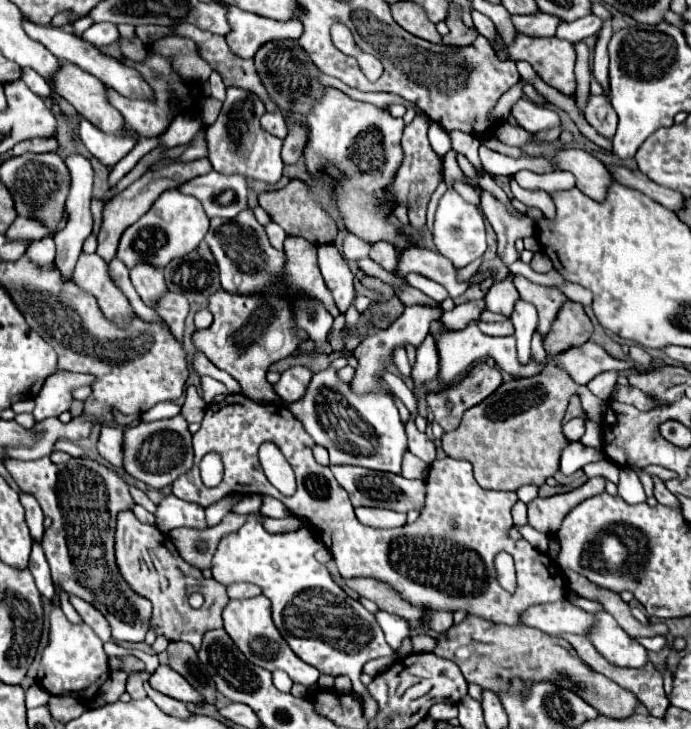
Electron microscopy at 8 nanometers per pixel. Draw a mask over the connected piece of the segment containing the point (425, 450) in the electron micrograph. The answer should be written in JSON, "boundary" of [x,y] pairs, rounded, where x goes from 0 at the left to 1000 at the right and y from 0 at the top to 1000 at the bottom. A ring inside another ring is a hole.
{"boundary":[[[599,572],[590,575],[588,580],[588,594],[590,594],[590,615],[593,621],[608,627],[614,635],[625,635],[631,627],[631,613],[627,604],[621,602],[616,594],[608,593],[599,583]]]}

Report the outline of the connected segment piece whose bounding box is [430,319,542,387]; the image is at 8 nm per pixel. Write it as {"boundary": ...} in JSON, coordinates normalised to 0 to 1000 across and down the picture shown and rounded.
{"boundary":[[[637,438],[625,440],[622,446],[622,457],[628,460],[628,468],[631,468],[631,479],[634,479],[634,501],[637,501],[637,509],[634,509],[634,525],[637,531],[648,531],[654,525],[660,525],[663,520],[669,520],[671,514],[680,512],[680,506],[686,503],[686,495],[698,492],[698,490],[712,490],[718,495],[718,501],[738,512],[738,514],[758,514],[758,517],[767,517],[767,514],[776,514],[784,509],[784,498],[776,498],[773,492],[767,492],[767,501],[750,501],[750,484],[744,484],[744,462],[709,462],[709,460],[698,460],[695,451],[689,449],[689,443],[683,440],[680,446],[674,446],[674,451],[666,451],[666,454],[654,454],[654,451],[645,451]]]}

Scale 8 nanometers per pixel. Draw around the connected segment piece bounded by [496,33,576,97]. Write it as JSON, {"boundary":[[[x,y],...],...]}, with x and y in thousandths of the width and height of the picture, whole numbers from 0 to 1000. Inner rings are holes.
{"boundary":[[[753,48],[747,51],[747,59],[732,64],[726,70],[718,70],[718,75],[724,81],[741,81],[741,84],[750,84],[750,81],[758,81],[764,84],[773,97],[793,114],[799,117],[802,122],[808,122],[810,128],[821,133],[834,130],[834,107],[831,102],[831,91],[834,86],[834,73],[831,73],[831,62],[822,59],[822,56],[813,56],[813,53],[805,53],[805,51],[761,51],[761,48]]]}

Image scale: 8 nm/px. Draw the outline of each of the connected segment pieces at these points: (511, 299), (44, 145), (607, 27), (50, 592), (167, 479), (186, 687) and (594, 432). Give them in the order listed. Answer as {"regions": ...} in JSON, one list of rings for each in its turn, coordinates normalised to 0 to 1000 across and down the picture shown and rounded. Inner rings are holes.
{"regions":[[[[735,380],[735,383],[729,383],[729,385],[718,385],[718,388],[709,394],[709,399],[706,399],[703,407],[700,407],[700,418],[703,418],[703,424],[712,427],[712,429],[724,429],[724,432],[738,435],[738,429],[741,429],[744,416],[747,416],[750,407],[753,407],[753,405],[750,405],[741,383]]],[[[75,188],[75,191],[43,191],[43,193],[32,193],[26,199],[20,199],[17,210],[20,213],[32,213],[38,207],[46,207],[46,210],[69,210],[69,207],[81,207],[84,204],[84,193]]],[[[886,26],[876,29],[867,43],[867,51],[863,55],[858,78],[858,102],[864,111],[878,126],[877,133],[883,136],[881,118],[881,74],[878,62],[887,48]]],[[[49,742],[46,745],[46,759],[43,759],[43,772],[41,772],[46,789],[49,789],[49,797],[52,797],[52,805],[55,811],[75,822],[78,819],[78,800],[72,794],[72,778],[69,778],[69,770],[67,770],[67,761],[61,759],[61,748],[58,742]]],[[[263,569],[249,575],[232,575],[217,580],[200,580],[179,591],[179,643],[194,654],[208,660],[223,671],[234,671],[249,665],[263,649],[275,646],[281,638],[278,619],[278,597],[272,591],[272,580]]],[[[232,912],[220,929],[217,929],[217,942],[243,953],[243,956],[255,956],[266,964],[292,964],[295,959],[278,945],[278,940],[252,918],[246,918],[246,912]]],[[[845,572],[845,575],[848,575],[848,594],[842,597],[839,605],[845,610],[854,610],[854,613],[871,613],[871,586],[868,586],[868,580],[863,580],[851,572]]]]}

